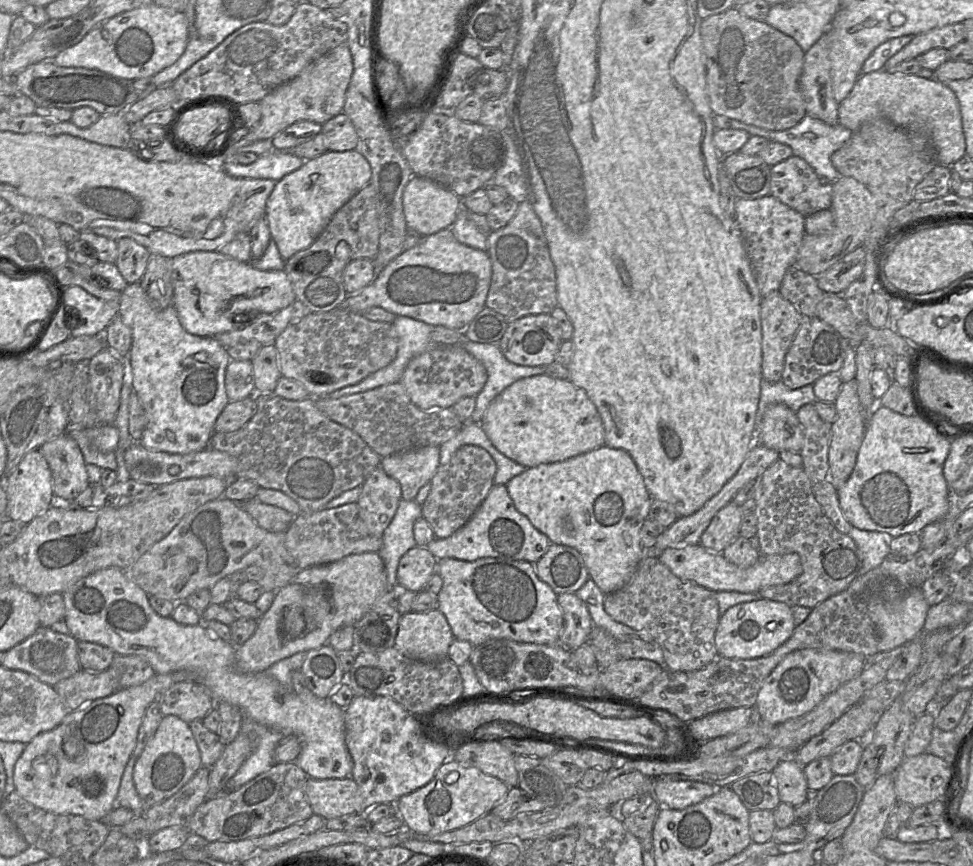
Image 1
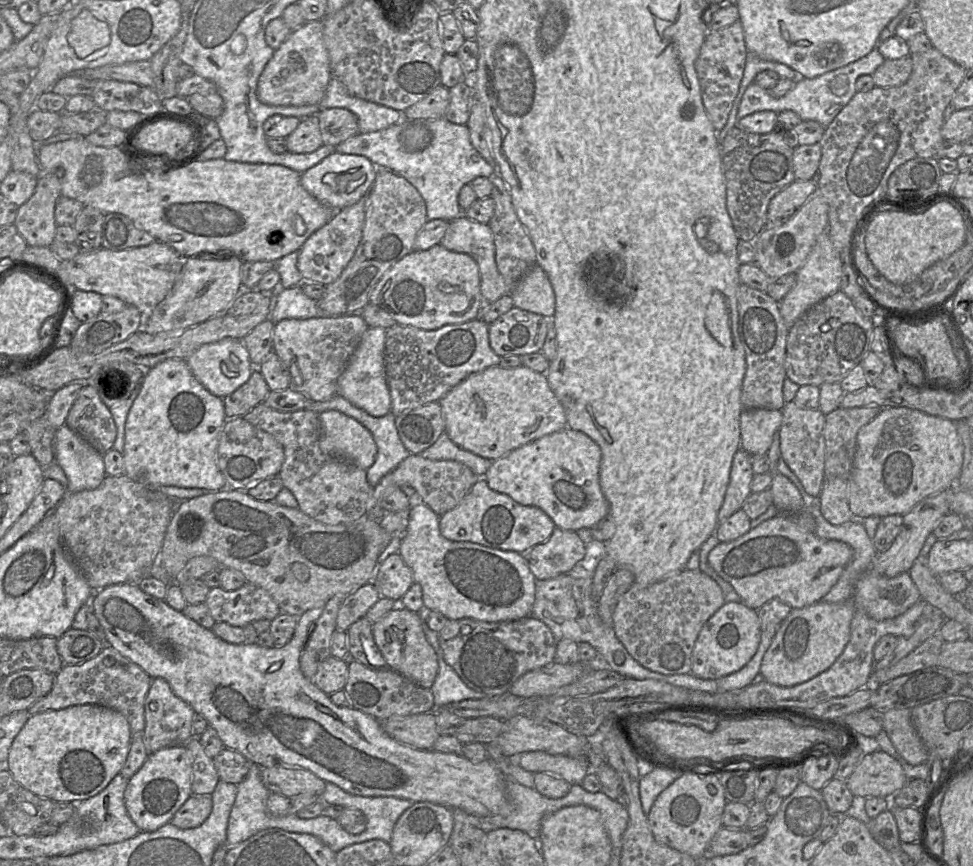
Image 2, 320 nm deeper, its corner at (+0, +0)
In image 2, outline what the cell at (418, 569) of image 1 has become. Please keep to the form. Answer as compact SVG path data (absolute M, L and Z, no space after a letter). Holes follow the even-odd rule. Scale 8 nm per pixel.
M397 552L378 565L373 583L382 597L400 602L414 583L414 578L411 569Z

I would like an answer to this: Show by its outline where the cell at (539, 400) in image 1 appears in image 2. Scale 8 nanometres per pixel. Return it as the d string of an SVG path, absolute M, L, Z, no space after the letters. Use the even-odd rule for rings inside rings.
M526 366L502 368L488 367L469 375L456 385L440 401L445 432L459 447L492 461L545 435L567 427L564 408L548 384L546 374Z

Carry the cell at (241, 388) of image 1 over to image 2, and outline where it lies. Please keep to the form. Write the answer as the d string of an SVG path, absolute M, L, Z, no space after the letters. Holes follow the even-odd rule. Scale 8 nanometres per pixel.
M224 338L220 341L200 346L188 358L186 363L196 380L211 394L224 398L242 386L254 370L248 350L242 340Z

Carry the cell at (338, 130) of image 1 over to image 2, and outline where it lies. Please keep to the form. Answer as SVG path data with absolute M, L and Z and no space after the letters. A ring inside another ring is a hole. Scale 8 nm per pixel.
M317 115L301 119L298 127L286 137L287 151L291 153L311 153L322 145L323 141Z

